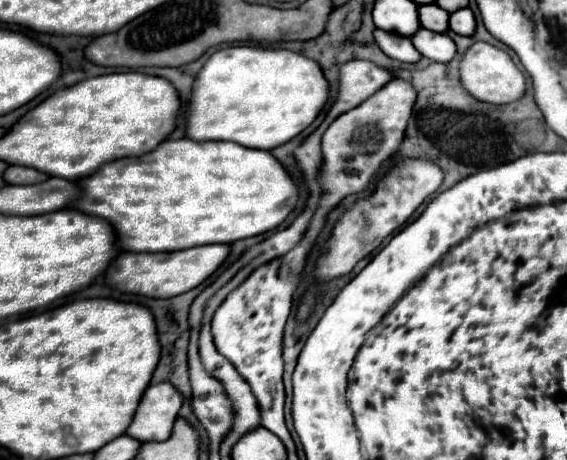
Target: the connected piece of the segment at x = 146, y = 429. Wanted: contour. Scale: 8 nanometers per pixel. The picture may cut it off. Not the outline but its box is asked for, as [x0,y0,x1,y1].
[127,381,183,441]

